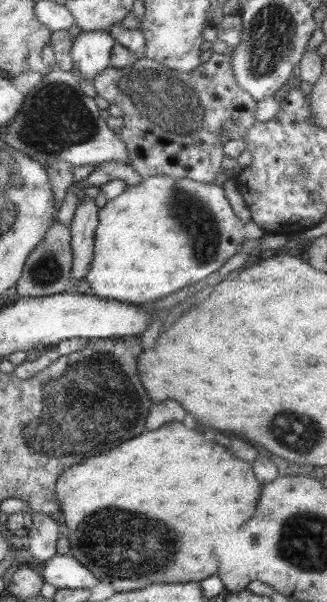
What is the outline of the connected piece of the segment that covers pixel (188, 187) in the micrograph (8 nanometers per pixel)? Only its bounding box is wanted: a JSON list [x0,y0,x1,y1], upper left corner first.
[83,174,264,306]

